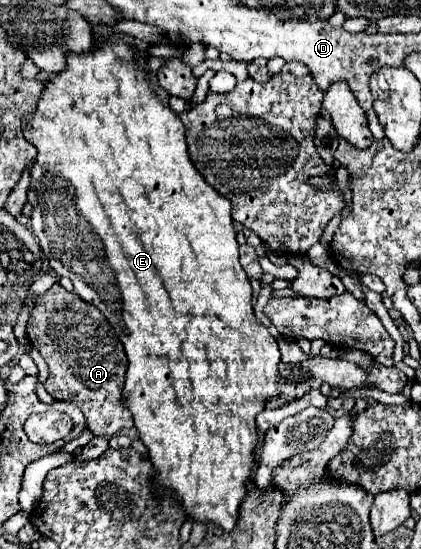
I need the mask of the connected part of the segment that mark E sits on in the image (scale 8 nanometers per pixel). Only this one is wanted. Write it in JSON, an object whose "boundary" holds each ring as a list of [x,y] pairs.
{"boundary":[[[122,39],[112,43],[108,41],[104,47],[82,53],[82,55],[68,55],[66,69],[50,79],[42,91],[38,101],[38,109],[34,115],[24,117],[24,137],[36,145],[38,155],[32,167],[32,185],[28,191],[28,201],[32,203],[30,215],[30,231],[36,235],[42,259],[50,263],[50,267],[60,275],[68,277],[74,283],[74,291],[96,305],[110,325],[116,329],[120,337],[126,357],[128,357],[128,371],[122,389],[122,401],[130,409],[134,417],[134,425],[140,433],[140,441],[148,449],[148,457],[154,465],[156,477],[150,479],[152,491],[170,491],[172,499],[184,509],[184,515],[194,523],[214,523],[222,527],[226,533],[234,531],[238,521],[240,503],[248,495],[248,483],[254,475],[254,449],[258,445],[258,427],[256,415],[264,411],[266,401],[278,395],[276,377],[278,377],[278,363],[280,351],[276,337],[256,319],[252,309],[252,285],[248,281],[246,271],[238,263],[238,241],[236,231],[232,227],[230,217],[230,203],[220,193],[216,193],[196,171],[188,157],[184,125],[180,117],[168,107],[168,93],[156,83],[156,77],[146,71],[146,53],[140,53],[136,47],[126,45]]]}

